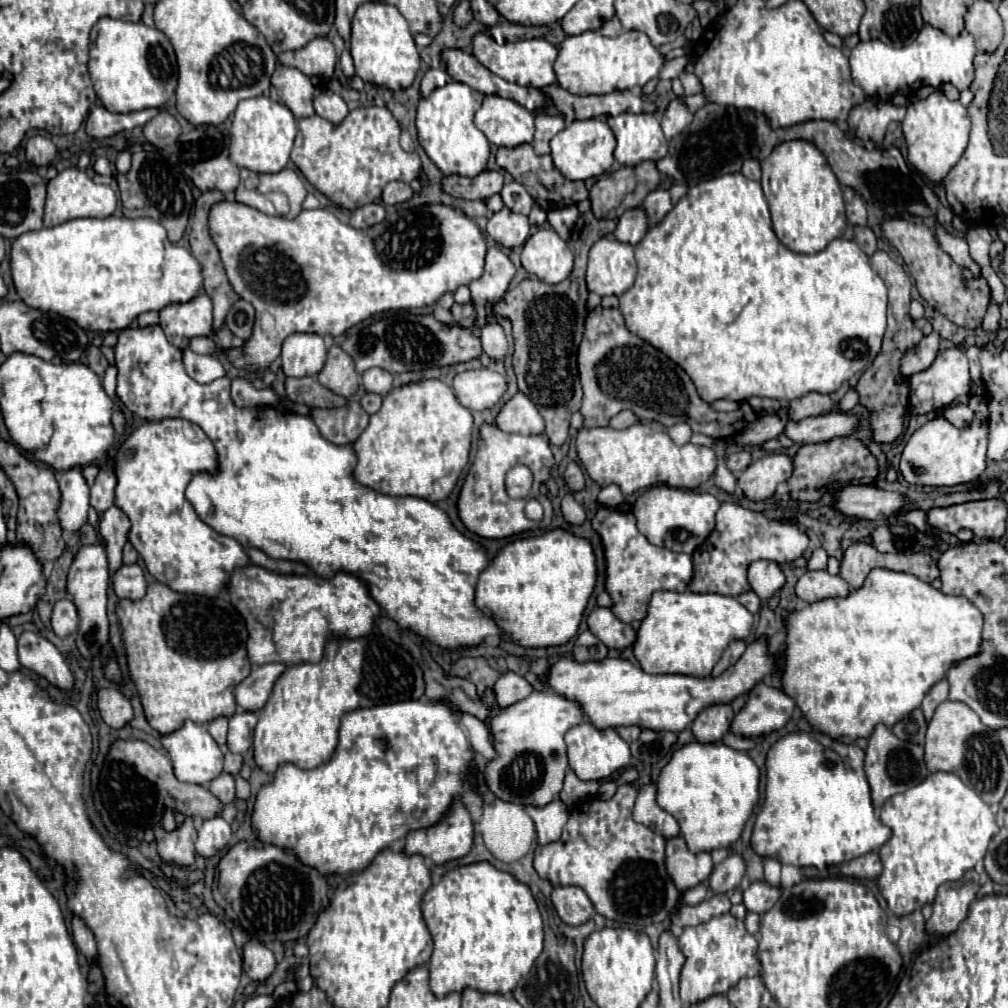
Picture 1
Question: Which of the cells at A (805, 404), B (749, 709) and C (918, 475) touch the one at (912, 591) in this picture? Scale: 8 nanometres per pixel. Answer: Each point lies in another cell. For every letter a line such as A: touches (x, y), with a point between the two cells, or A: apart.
A: apart
B: touches (790, 697)
C: apart

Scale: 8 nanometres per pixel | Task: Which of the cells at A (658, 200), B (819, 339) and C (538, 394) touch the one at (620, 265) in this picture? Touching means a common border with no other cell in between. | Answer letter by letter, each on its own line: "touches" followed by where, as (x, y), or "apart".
A: apart
B: touches (635, 275)
C: touches (587, 261)

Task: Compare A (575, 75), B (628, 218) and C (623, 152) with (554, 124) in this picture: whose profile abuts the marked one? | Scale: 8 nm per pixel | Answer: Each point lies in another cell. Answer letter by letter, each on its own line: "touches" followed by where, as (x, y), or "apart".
A: apart
B: apart
C: apart

